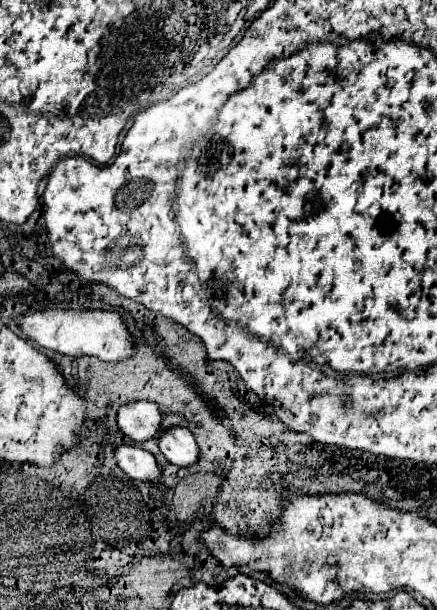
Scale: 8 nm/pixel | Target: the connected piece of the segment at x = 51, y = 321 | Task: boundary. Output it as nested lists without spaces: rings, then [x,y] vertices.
[[[46,308],[28,312],[16,318],[16,324],[30,336],[36,344],[68,354],[68,356],[96,356],[106,362],[118,362],[134,354],[134,342],[128,336],[128,330],[118,312],[104,312],[104,310],[62,310],[62,308]]]

